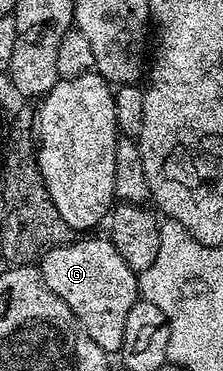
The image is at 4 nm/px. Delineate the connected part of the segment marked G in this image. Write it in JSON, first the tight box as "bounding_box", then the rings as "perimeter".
{"bounding_box":[40,235,140,355],"perimeter":[[[90,235],[87,241],[71,240],[65,245],[49,249],[40,262],[44,283],[64,303],[82,325],[85,333],[107,355],[114,355],[124,343],[124,323],[128,323],[128,311],[140,300],[139,274],[124,263],[120,251],[105,236]]]}

